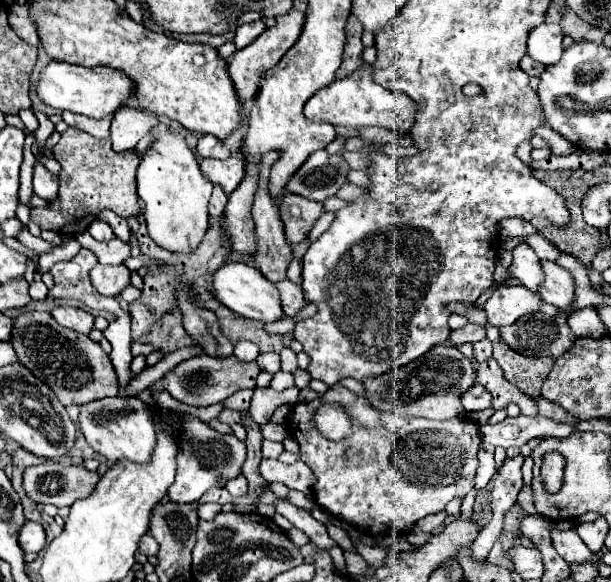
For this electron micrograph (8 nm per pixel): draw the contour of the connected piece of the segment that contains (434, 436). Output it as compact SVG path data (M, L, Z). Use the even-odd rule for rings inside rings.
M336 384L336 386L332 386L326 394L322 394L320 398L312 400L312 402L298 402L298 404L294 406L292 416L290 416L290 420L288 420L286 426L288 426L288 432L298 440L298 444L300 444L300 448L302 448L302 454L304 454L302 462L306 462L306 464L312 468L312 472L314 472L314 476L316 476L316 480L318 480L316 486L314 486L314 498L316 498L318 506L324 508L328 514L332 514L332 516L336 516L336 518L340 518L340 520L346 520L348 524L352 522L354 526L360 526L358 530L364 532L364 534L378 536L378 534L389 534L391 530L400 532L406 531L410 529L413 524L416 524L420 518L424 518L424 516L428 516L428 514L438 514L438 512L442 512L442 510L446 508L446 504L452 502L452 498L464 500L466 494L474 488L474 476L476 476L476 468L478 468L478 458L476 458L476 454L478 454L478 448L480 448L480 444L482 444L482 438L480 438L478 424L476 424L474 420L470 420L468 416L460 416L460 418L452 418L452 420L444 420L444 422L440 422L440 420L430 420L430 418L400 418L400 414L380 412L378 408L374 408L374 406L372 406L368 400L364 400L362 396L356 396L354 392L350 392L348 388L344 388L342 384ZM324 402L340 402L340 404L344 404L346 410L352 414L352 418L354 418L354 420L352 420L354 432L352 432L352 436L346 438L344 442L336 442L336 444L334 444L334 442L328 442L328 440L314 428L314 412L316 412L316 408L322 406Z

